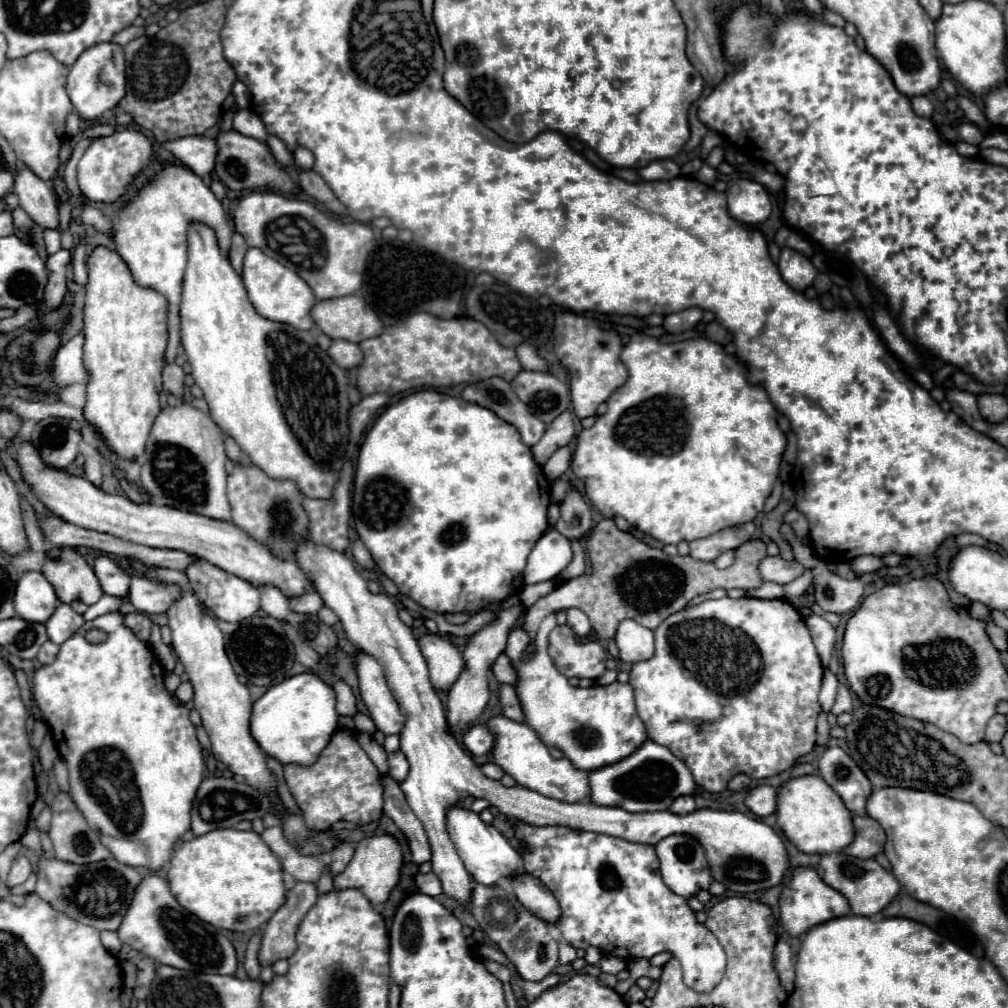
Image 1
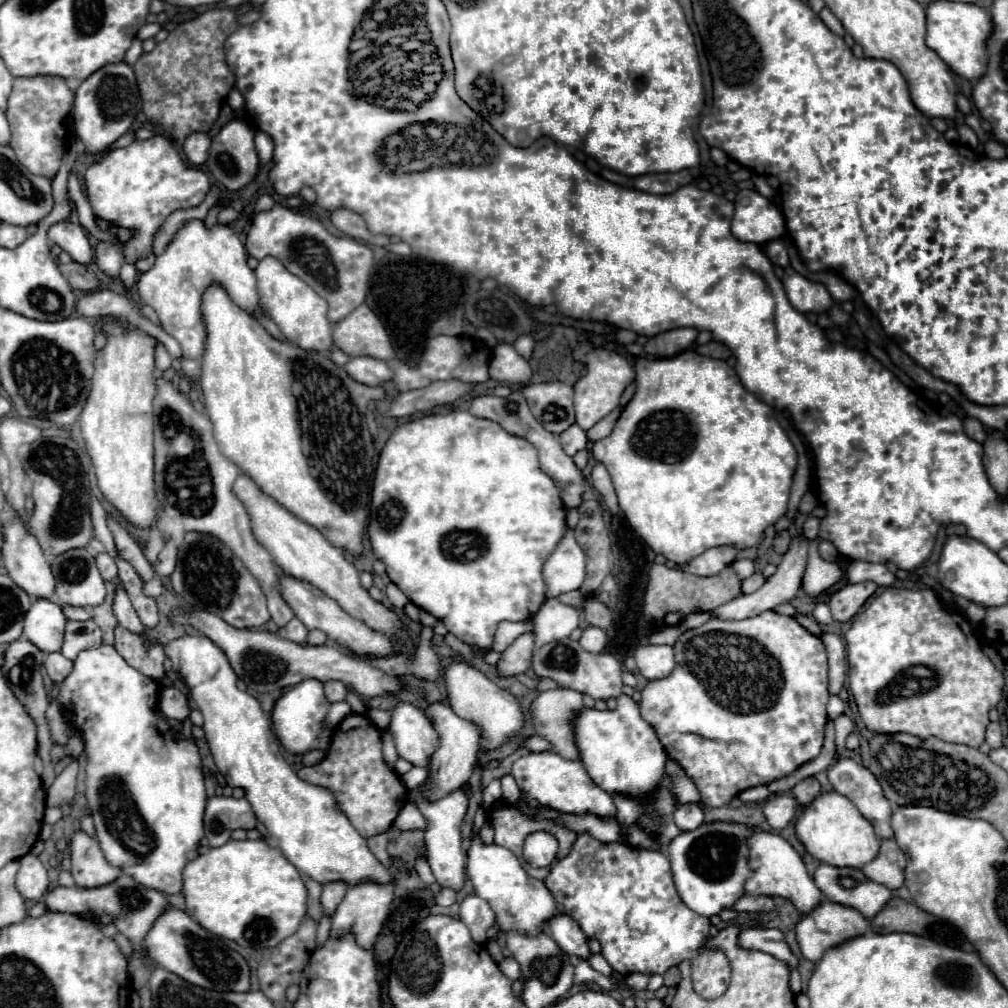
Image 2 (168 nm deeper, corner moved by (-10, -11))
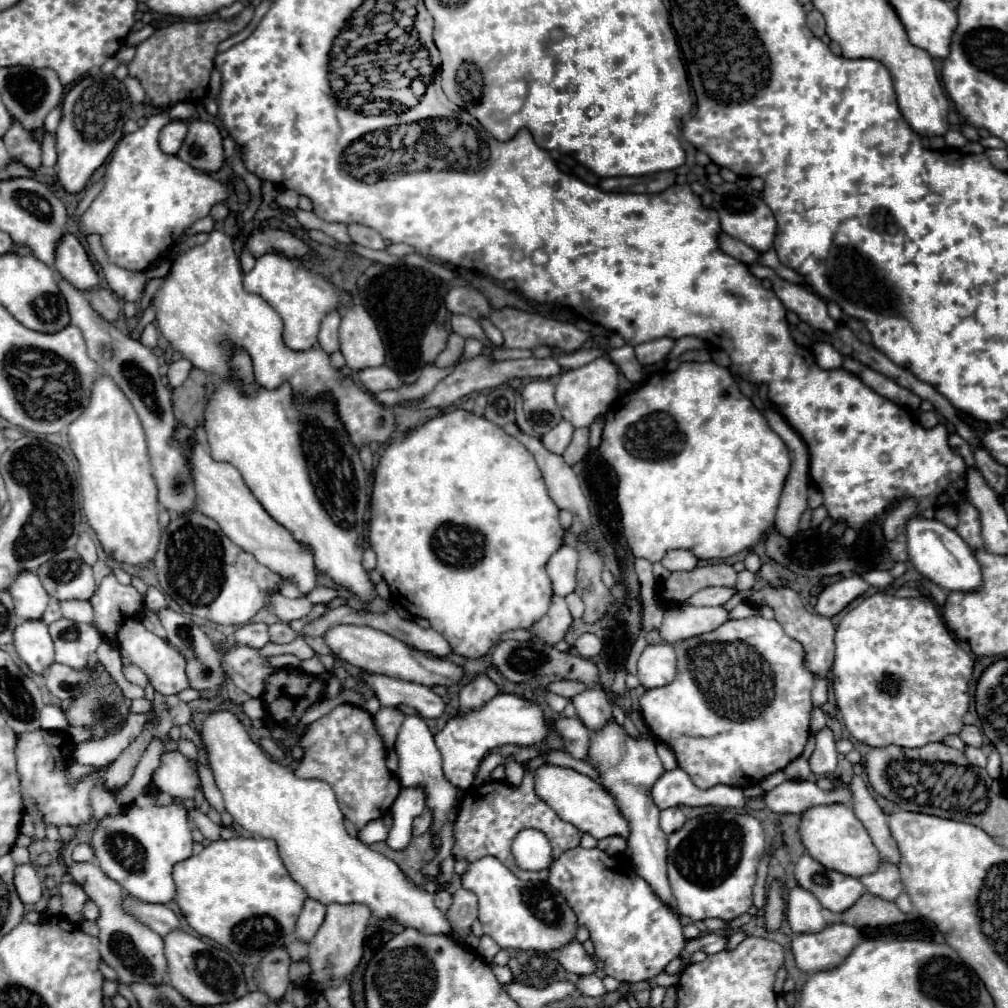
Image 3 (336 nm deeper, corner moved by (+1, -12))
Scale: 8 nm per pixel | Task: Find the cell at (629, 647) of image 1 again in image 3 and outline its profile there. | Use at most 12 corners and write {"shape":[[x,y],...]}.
{"shape":[[646,645],[638,679],[646,689],[676,675],[672,645]]}

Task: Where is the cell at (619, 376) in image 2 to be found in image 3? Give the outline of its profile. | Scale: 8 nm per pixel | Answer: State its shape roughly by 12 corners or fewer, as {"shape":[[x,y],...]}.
{"shape":[[598,357],[564,371],[562,417],[590,427],[618,397],[618,367]]}

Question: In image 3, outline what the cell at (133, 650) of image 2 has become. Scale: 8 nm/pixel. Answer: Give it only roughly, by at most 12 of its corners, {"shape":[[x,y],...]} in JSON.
{"shape":[[62,601],[66,619],[96,625],[88,601]]}

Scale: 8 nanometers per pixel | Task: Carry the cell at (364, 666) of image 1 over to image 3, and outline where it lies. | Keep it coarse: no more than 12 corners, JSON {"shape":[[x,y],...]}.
{"shape":[[406,715],[394,751],[400,785],[422,785],[436,845],[456,803],[420,715]]}

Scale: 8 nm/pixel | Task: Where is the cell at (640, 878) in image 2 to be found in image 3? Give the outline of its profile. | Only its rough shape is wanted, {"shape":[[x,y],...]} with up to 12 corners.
{"shape":[[574,847],[548,883],[606,975],[654,979],[684,949],[680,915],[628,859]]}

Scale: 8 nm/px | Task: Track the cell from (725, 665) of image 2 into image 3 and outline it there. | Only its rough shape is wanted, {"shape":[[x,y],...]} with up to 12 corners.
{"shape":[[778,621],[678,641],[640,713],[696,787],[802,755],[816,677]]}

